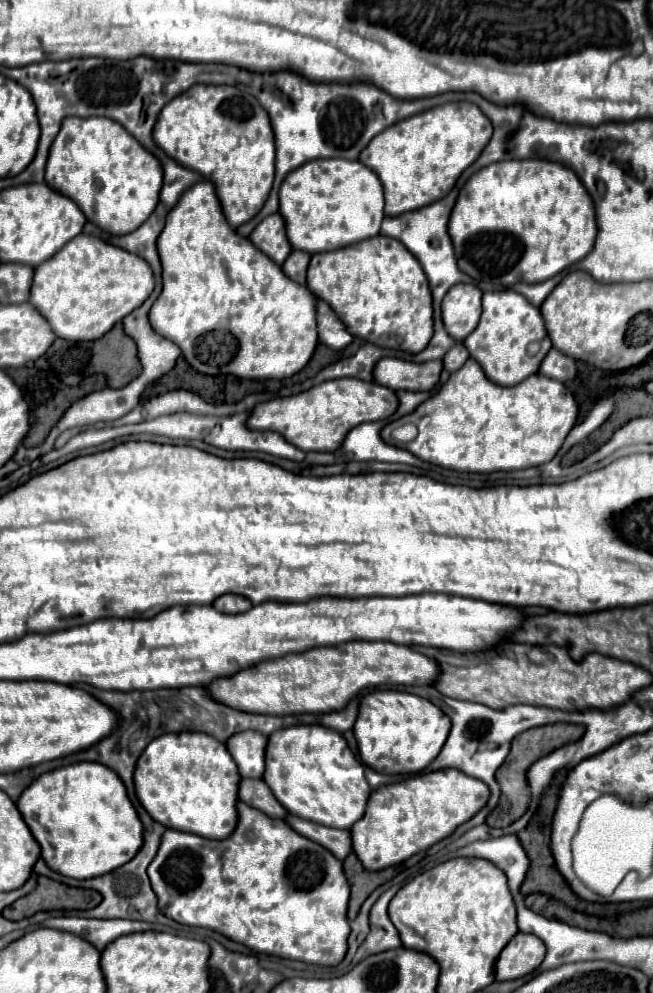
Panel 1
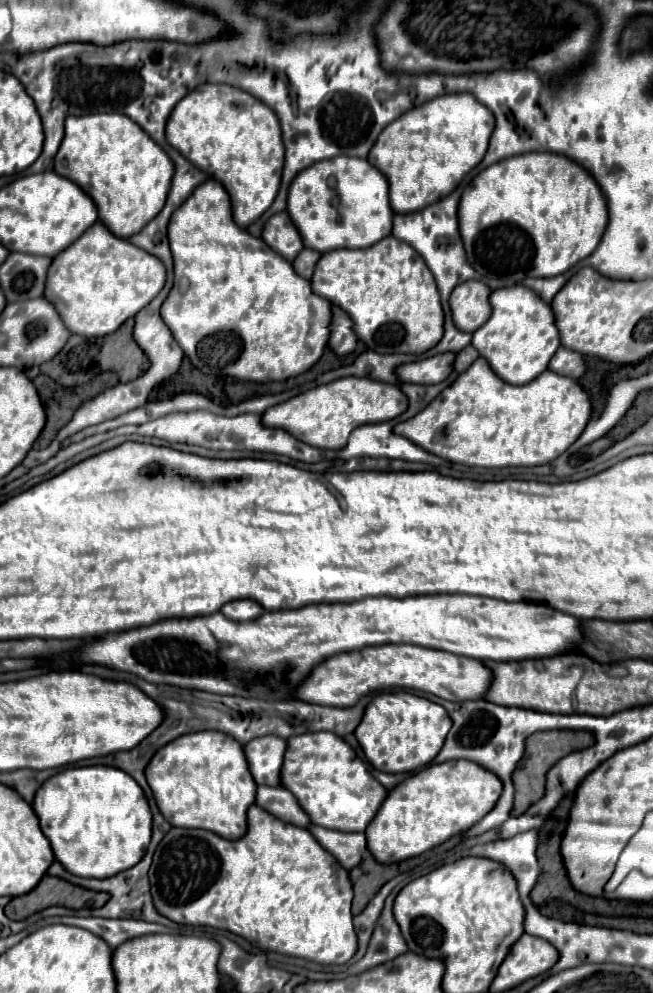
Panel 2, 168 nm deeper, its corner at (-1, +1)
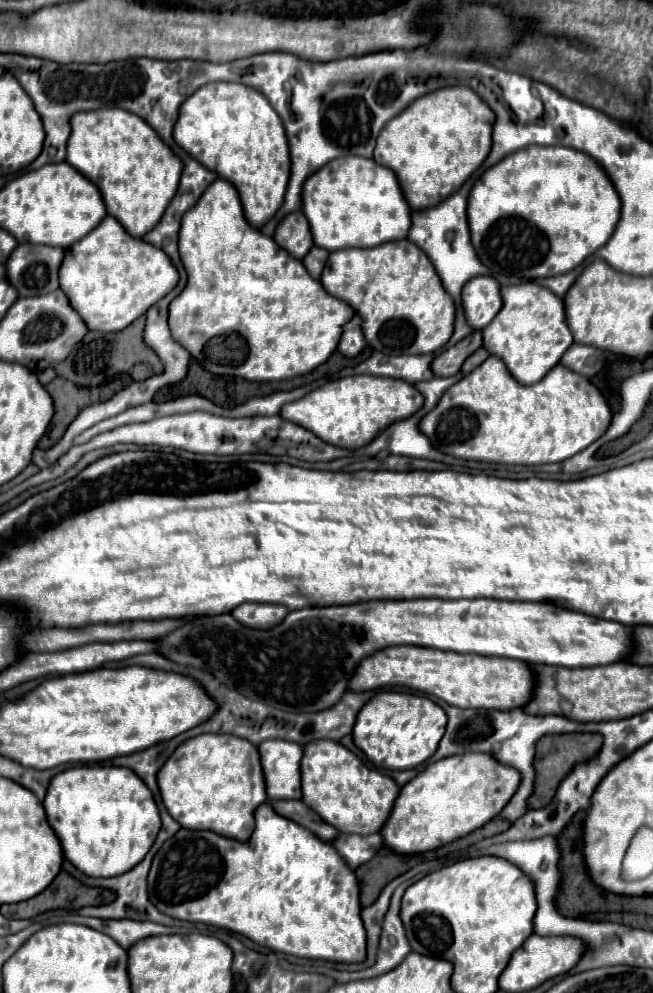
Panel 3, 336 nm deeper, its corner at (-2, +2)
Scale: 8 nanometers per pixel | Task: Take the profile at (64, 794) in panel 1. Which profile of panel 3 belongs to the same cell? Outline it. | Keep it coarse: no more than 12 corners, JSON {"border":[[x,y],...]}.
{"border":[[129,767],[51,779],[43,807],[65,859],[115,877],[161,829]]}

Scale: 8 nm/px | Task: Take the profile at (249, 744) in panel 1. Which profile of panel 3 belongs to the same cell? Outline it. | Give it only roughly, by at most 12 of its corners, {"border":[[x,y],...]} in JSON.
{"border":[[259,745],[269,799],[301,799],[303,747]]}

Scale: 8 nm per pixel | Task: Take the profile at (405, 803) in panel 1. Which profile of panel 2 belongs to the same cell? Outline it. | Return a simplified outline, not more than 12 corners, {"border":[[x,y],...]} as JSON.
{"border":[[470,760],[392,788],[366,828],[402,862],[484,818],[502,782]]}

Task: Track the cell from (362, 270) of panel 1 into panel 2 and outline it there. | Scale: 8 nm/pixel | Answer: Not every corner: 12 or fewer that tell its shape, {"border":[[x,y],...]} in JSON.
{"border":[[394,236],[322,254],[312,288],[374,352],[444,334],[432,272]]}

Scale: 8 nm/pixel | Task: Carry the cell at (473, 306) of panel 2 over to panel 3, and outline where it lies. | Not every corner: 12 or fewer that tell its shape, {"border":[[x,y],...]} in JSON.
{"border":[[471,279],[463,307],[473,329],[487,327],[503,307],[497,279]]}

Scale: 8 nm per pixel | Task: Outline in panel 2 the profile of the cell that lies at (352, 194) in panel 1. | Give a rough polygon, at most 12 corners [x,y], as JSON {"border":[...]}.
{"border":[[364,158],[302,170],[288,208],[304,248],[366,248],[392,230]]}

